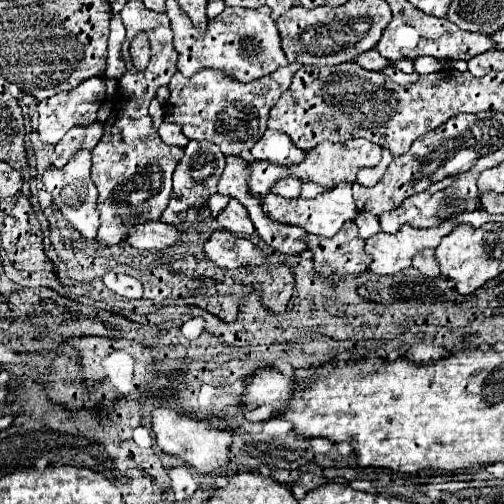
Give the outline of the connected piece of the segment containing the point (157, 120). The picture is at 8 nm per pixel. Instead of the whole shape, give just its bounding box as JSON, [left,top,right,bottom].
[149,98,164,129]

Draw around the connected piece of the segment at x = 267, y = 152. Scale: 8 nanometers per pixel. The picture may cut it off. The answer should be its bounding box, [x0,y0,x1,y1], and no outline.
[250,130,306,166]

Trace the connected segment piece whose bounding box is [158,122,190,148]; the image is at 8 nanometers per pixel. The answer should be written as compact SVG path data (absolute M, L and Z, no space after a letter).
M166 122L160 126L158 136L160 136L160 140L166 142L166 144L174 144L174 146L182 146L182 148L190 142L190 140L186 140L186 136L182 134L180 126L176 126L176 124L166 124Z

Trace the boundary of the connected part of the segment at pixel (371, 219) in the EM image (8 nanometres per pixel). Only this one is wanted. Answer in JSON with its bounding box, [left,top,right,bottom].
[355,212,381,240]

